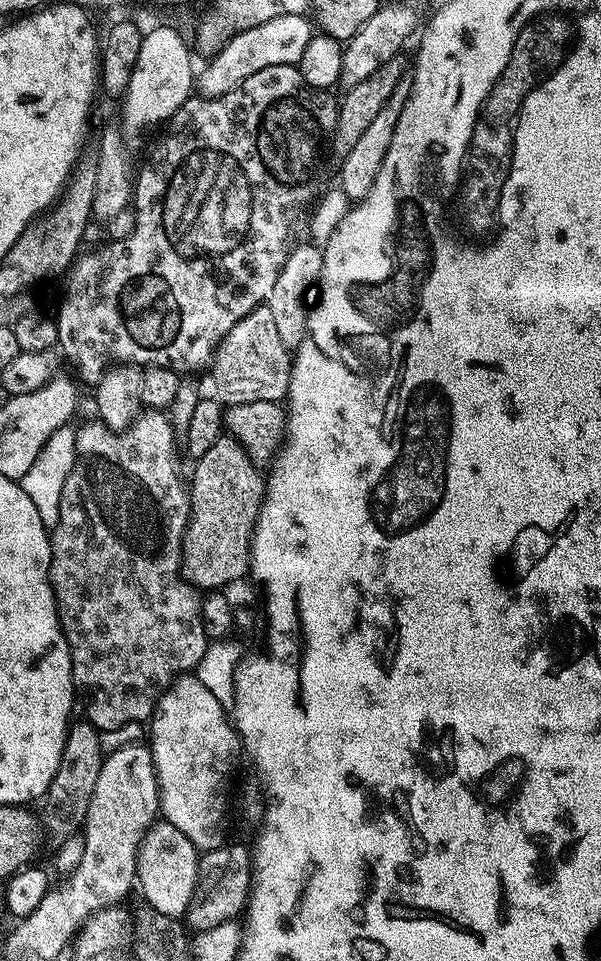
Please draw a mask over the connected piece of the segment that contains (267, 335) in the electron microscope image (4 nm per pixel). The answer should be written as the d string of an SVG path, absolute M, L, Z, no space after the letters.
M261 306L246 314L246 318L242 318L242 322L238 322L234 330L230 330L230 334L216 347L210 373L212 372L217 386L220 387L219 395L229 405L280 402L288 395L293 359L293 353L284 345L278 334L274 314L270 314L268 307Z

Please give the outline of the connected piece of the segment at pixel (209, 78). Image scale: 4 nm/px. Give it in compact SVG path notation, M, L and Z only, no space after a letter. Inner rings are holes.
M278 14L278 18L270 18L270 22L262 22L258 26L250 26L241 32L234 32L209 59L212 61L201 72L199 69L194 80L195 87L198 89L199 95L221 96L230 94L230 90L234 90L234 86L246 82L246 78L250 78L250 74L258 74L258 70L266 70L266 66L299 65L302 53L306 50L306 45L310 42L312 35L314 35L313 21L307 15L299 16L298 14Z

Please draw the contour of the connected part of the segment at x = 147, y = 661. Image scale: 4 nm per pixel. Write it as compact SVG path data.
M144 410L137 416L136 421L125 428L122 432L113 432L111 428L108 428L102 422L95 422L96 424L88 424L83 429L82 427L76 434L76 465L70 470L70 478L66 478L66 486L62 486L62 506L58 510L58 522L55 528L51 529L50 539L52 541L52 565L48 571L48 575L52 581L52 593L56 596L56 607L60 614L60 625L64 631L64 637L68 643L68 649L70 650L70 658L72 659L72 683L76 685L76 690L79 699L84 699L84 708L88 711L86 716L87 723L93 724L97 730L101 733L107 734L112 732L115 728L120 728L123 724L136 724L139 720L147 721L156 711L156 704L160 700L160 696L175 681L177 677L184 675L185 673L191 673L200 662L203 660L203 655L206 654L206 650L209 646L209 638L204 629L204 619L202 618L202 596L198 591L196 585L189 584L184 578L183 566L184 566L184 536L188 533L188 518L192 514L192 501L190 499L189 489L180 481L180 468L176 465L176 436L178 436L177 429L172 427L171 419L163 411L160 410Z

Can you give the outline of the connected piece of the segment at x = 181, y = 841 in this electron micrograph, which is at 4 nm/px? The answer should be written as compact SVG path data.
M163 818L151 824L142 838L140 849L136 855L136 878L138 892L144 895L143 903L147 907L158 910L158 914L183 917L188 911L192 894L196 889L198 862L200 856L197 848L182 834L181 830L172 826Z

